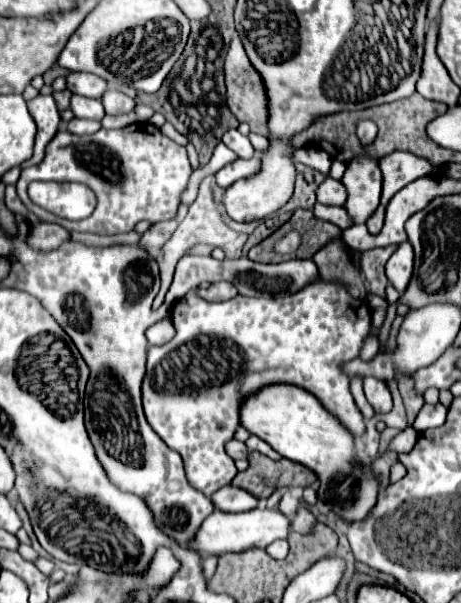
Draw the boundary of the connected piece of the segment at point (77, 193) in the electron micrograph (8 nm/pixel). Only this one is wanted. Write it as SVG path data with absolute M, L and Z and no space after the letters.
M33 181L27 189L29 199L65 219L85 219L95 207L87 207L87 185L57 183L57 181Z

